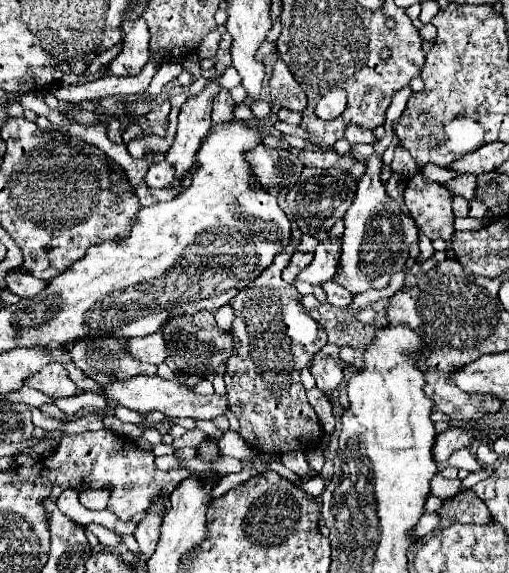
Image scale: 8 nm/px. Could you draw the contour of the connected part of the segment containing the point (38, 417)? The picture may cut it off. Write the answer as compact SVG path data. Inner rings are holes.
M30 407L30 410L33 413L32 422L35 427L40 427L46 432L55 430L62 431L64 424L69 422L69 420L57 420L51 418L36 407Z

